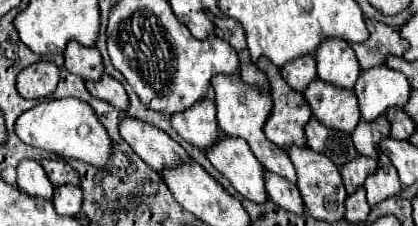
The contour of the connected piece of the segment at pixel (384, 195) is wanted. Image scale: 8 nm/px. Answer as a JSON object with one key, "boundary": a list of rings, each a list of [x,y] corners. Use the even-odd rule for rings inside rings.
{"boundary":[[[380,151],[380,159],[378,159],[378,173],[368,177],[364,187],[368,191],[368,205],[370,207],[376,207],[378,203],[394,197],[402,189],[394,165],[390,163],[390,159],[382,151]]]}

